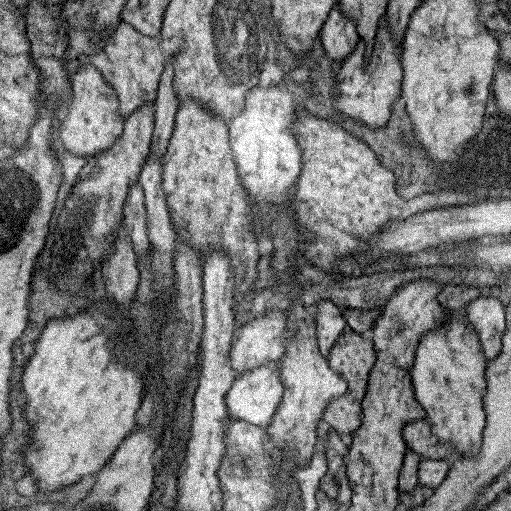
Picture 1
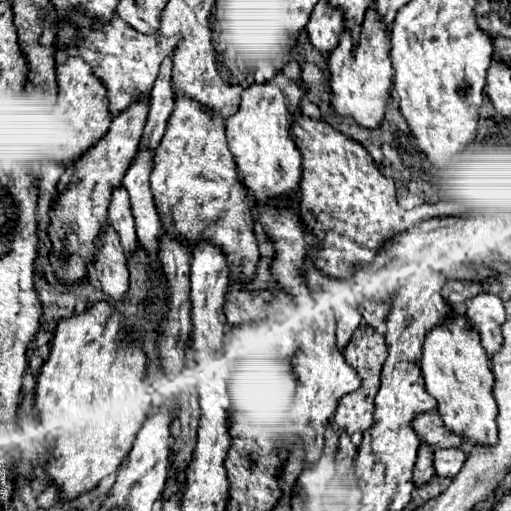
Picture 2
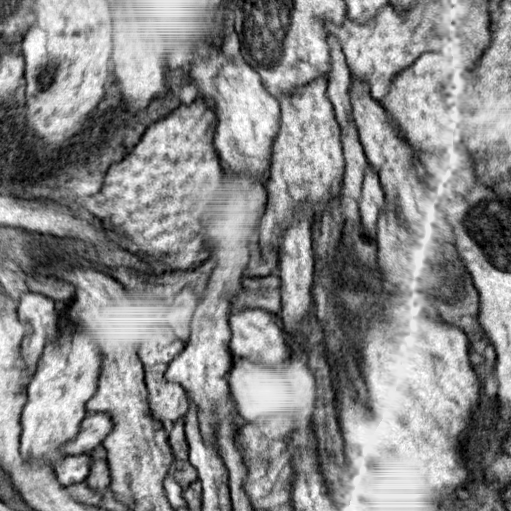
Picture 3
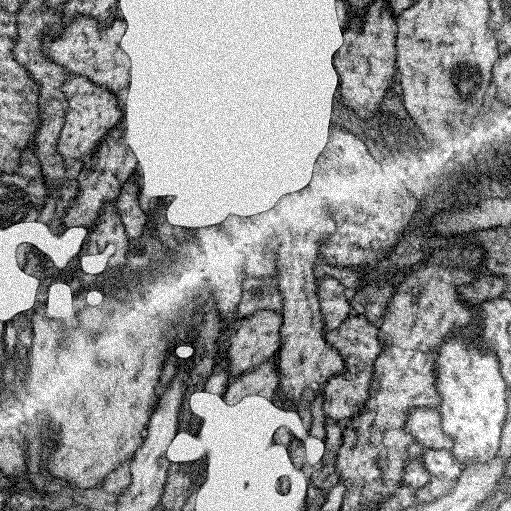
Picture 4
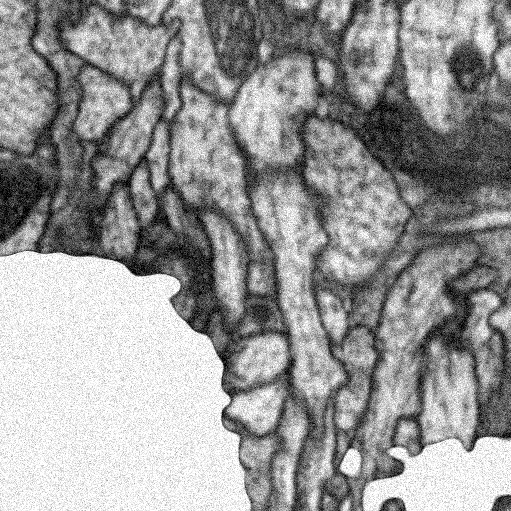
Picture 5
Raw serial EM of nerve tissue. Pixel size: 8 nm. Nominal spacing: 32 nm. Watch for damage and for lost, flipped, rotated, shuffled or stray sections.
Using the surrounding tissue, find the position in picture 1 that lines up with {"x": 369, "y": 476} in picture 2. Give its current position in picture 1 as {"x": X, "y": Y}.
{"x": 359, "y": 476}

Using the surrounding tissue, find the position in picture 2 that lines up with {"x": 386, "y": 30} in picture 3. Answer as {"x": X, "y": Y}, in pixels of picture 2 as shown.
{"x": 119, "y": 37}

